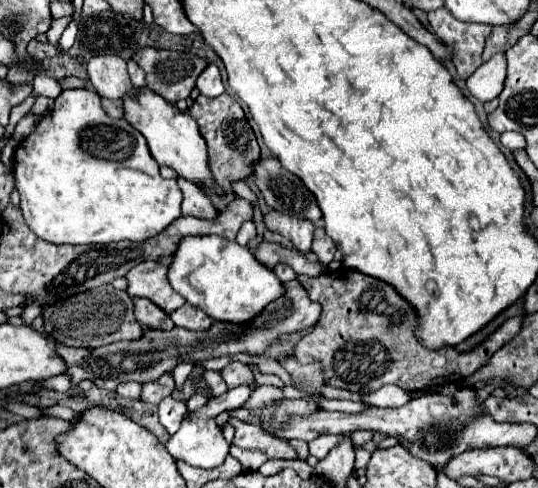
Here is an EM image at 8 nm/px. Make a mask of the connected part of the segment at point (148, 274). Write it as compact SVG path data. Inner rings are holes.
M144 261L132 267L128 275L124 277L128 281L128 295L130 297L146 297L158 307L162 307L166 313L172 313L180 305L186 303L186 299L172 291L166 279L166 265L160 265L156 261Z

